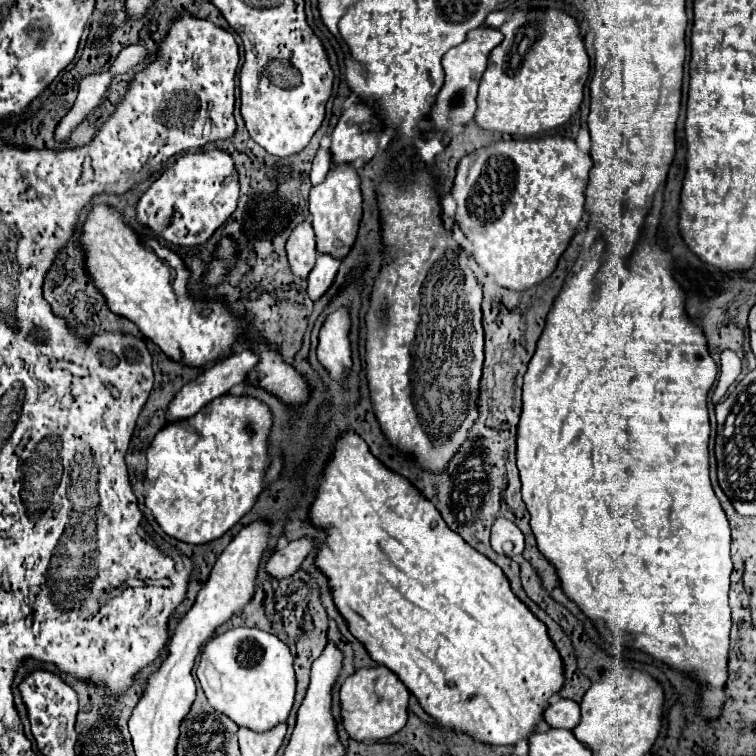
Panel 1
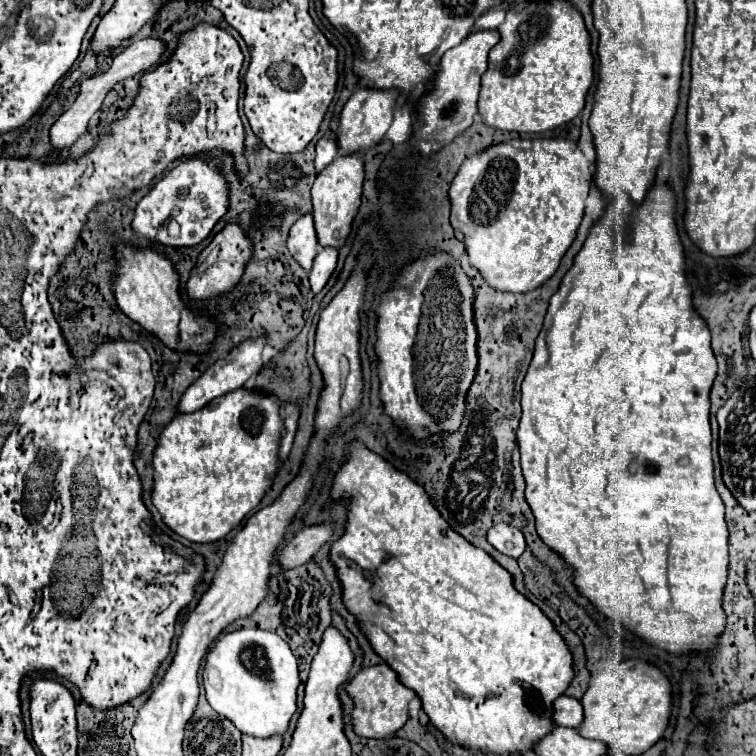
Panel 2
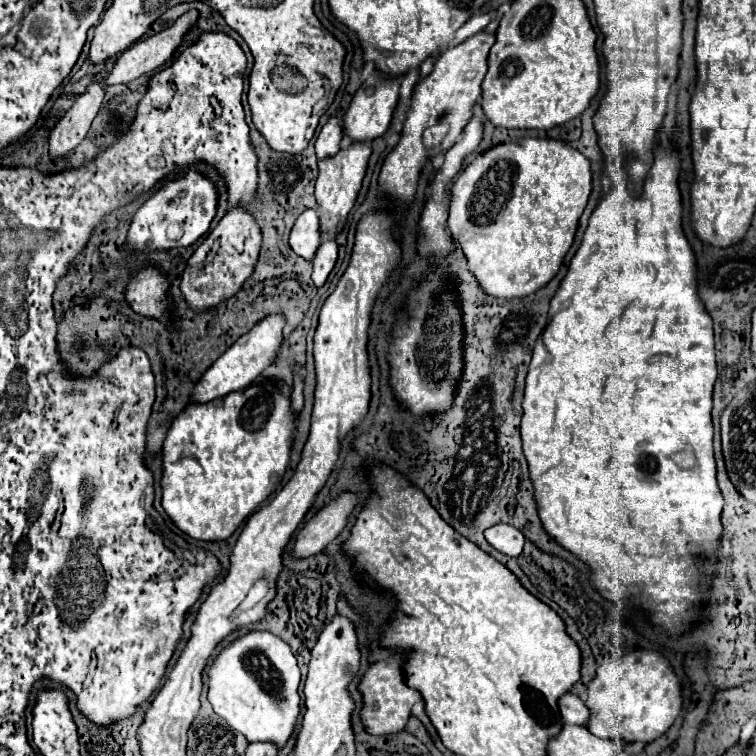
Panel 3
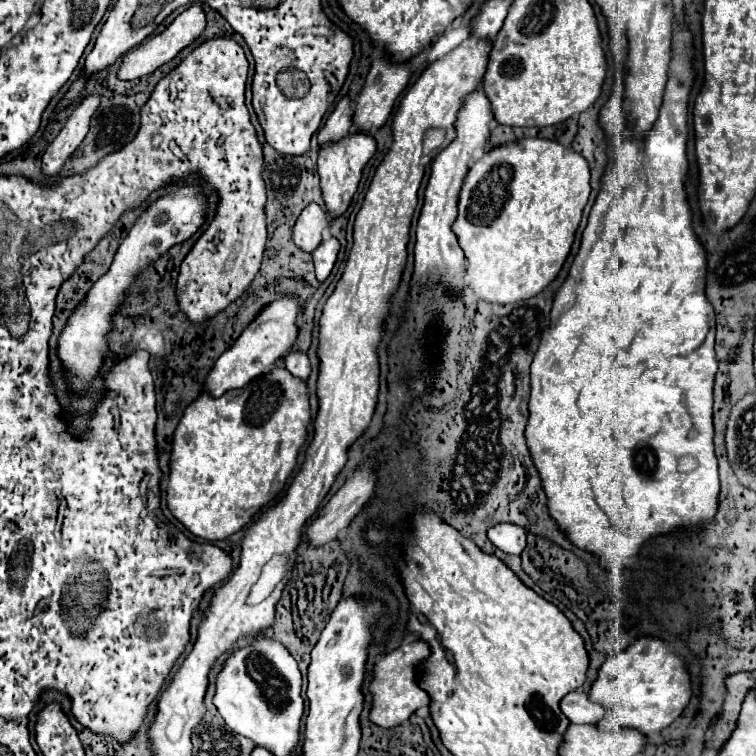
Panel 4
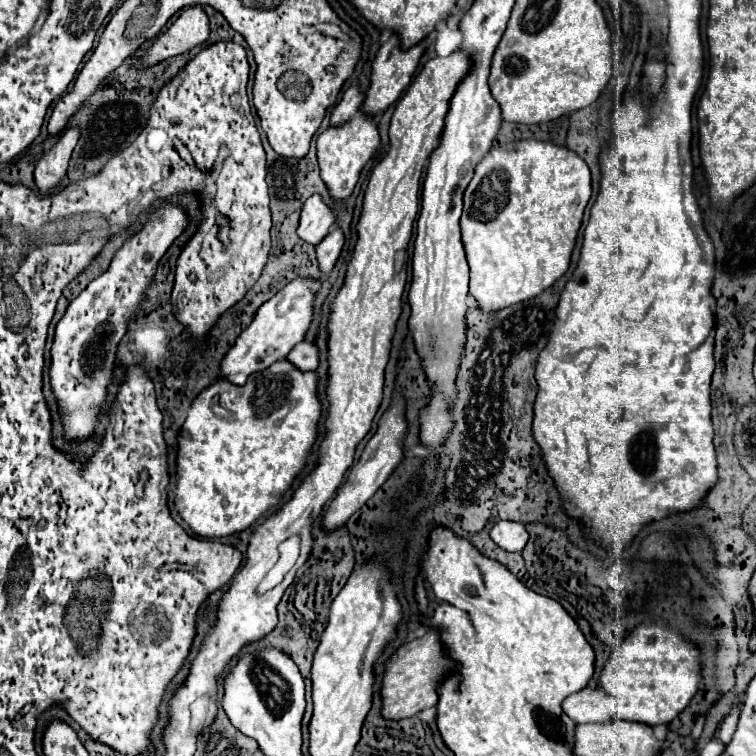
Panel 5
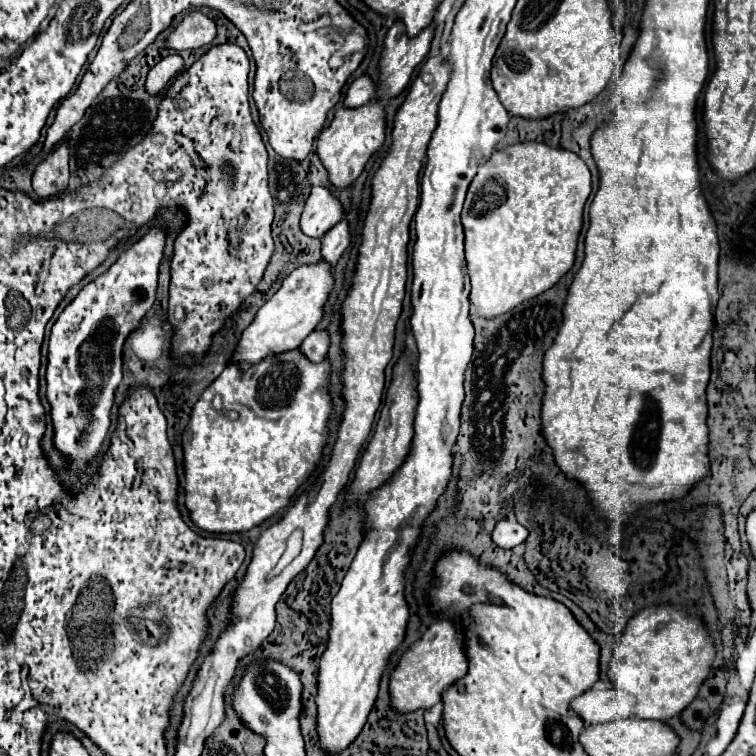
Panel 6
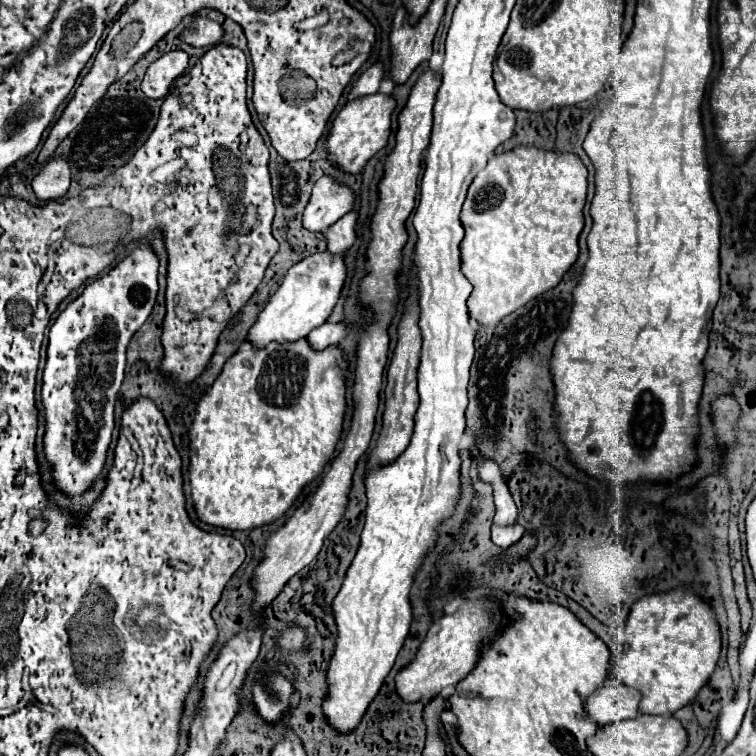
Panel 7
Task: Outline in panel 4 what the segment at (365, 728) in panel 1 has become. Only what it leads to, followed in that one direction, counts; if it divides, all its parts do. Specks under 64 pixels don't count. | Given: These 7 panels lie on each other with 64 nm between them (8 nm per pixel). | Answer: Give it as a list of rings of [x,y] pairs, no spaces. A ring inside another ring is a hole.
[[[414,640],[408,644],[402,644],[398,650],[382,656],[372,670],[372,682],[370,682],[370,694],[372,694],[372,710],[370,710],[370,722],[380,728],[396,728],[404,724],[412,712],[416,712],[420,706],[428,706],[430,698],[428,694],[418,686],[418,664],[430,656],[428,646],[422,640]]]

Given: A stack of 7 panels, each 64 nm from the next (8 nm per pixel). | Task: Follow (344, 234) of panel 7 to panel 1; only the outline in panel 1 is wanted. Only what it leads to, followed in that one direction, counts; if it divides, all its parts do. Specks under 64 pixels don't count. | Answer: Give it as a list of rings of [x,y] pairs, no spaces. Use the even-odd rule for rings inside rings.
[[[324,254],[318,256],[316,266],[308,276],[308,288],[306,288],[306,292],[312,300],[318,300],[326,294],[326,290],[332,286],[334,278],[338,274],[338,266],[340,264],[336,264],[336,258],[324,256]]]

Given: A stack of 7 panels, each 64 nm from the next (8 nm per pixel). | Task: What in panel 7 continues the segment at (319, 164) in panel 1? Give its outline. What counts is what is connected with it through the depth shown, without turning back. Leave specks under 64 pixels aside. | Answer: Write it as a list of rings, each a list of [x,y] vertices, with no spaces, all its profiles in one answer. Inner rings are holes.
[[[376,64],[376,66],[370,66],[366,72],[362,72],[362,76],[354,82],[350,94],[348,94],[348,100],[356,100],[356,98],[362,98],[362,96],[370,96],[370,94],[376,94],[378,92],[378,86],[380,86],[380,80],[384,76],[384,70],[382,70],[382,64]]]

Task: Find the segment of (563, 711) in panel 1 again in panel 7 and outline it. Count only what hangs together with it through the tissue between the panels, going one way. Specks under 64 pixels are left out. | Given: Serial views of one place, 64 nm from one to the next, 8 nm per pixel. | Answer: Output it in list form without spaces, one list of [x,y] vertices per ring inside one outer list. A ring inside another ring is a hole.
[[[610,684],[592,692],[592,696],[586,698],[584,708],[592,722],[604,726],[618,720],[636,718],[640,714],[638,704],[640,704],[638,690],[624,688],[622,684]]]

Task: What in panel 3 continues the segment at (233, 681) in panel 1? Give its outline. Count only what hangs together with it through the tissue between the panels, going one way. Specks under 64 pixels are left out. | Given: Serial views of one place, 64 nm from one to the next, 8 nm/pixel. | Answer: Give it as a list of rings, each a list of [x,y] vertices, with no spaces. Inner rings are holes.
[[[252,630],[244,636],[238,636],[236,640],[228,642],[220,654],[214,658],[210,670],[208,670],[208,700],[218,716],[222,716],[234,730],[246,736],[250,742],[274,742],[276,746],[284,746],[294,730],[296,718],[300,714],[300,696],[298,696],[298,684],[300,684],[300,668],[296,664],[296,658],[290,650],[290,646],[274,636],[272,632],[264,630]]]

